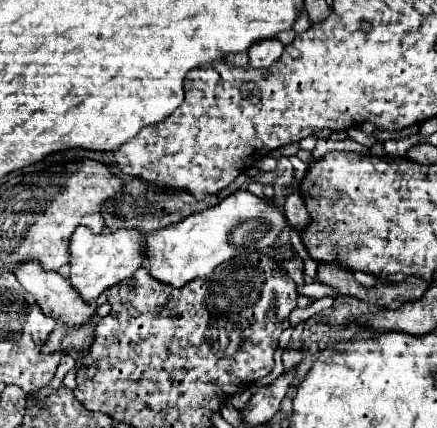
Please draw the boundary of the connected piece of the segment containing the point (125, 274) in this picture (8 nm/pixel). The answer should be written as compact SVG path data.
M77 227L69 239L69 283L85 303L95 301L105 289L129 279L141 267L141 241L139 231L115 231L93 235L87 227Z

